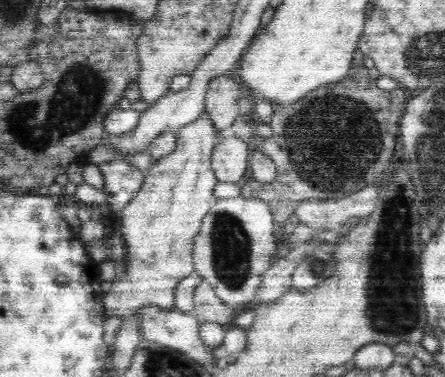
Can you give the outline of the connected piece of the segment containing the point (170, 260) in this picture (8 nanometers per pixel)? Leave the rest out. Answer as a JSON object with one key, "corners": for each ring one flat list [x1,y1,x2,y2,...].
{"corners":[[204,112,192,123,178,128,175,131,176,147,174,151,165,155,156,165,146,168,144,181,138,192,130,199,122,213,122,235,124,235,125,250,127,255,127,267,123,276,113,282,109,292,103,297,105,314,114,317,122,317,134,314,142,306,154,305,162,310,170,310,175,307,175,287,192,272,195,264,192,261,192,243,198,231,204,215,212,209,216,203,213,191,216,176,211,167,212,149,221,139,222,133,218,133,212,118]]}

